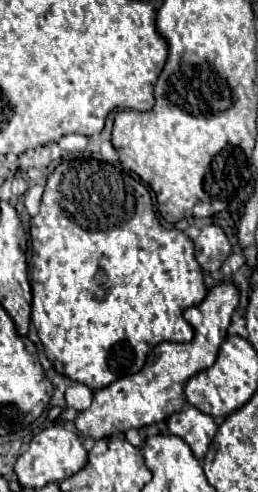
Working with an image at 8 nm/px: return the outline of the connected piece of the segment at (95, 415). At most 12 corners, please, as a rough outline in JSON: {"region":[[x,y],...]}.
{"region":[[238,290],[188,308],[194,338],[162,342],[144,368],[96,390],[74,426],[120,436],[170,418],[184,384],[210,368]]}

